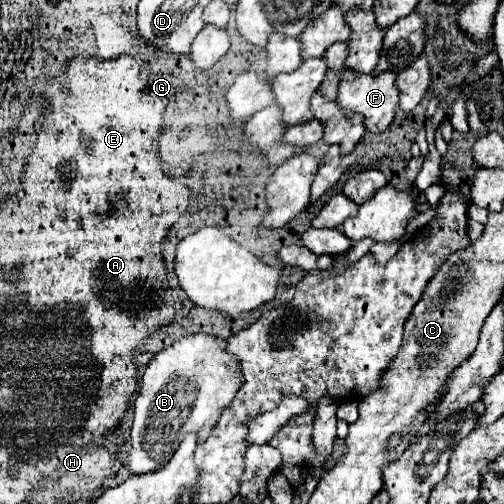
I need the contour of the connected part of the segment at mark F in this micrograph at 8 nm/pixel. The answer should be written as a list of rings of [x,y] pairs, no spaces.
[[[345,70],[339,82],[339,94],[337,104],[341,106],[343,114],[355,116],[361,114],[365,118],[365,130],[367,132],[385,132],[399,108],[399,92],[395,88],[395,72],[383,72],[377,78],[371,74],[355,74]]]

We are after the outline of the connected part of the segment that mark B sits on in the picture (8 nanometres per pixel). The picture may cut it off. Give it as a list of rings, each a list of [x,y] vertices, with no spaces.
[[[193,334],[161,350],[147,366],[135,400],[135,418],[131,428],[131,474],[145,474],[165,466],[181,440],[195,432],[199,442],[207,440],[221,412],[235,398],[243,384],[239,360],[227,354],[223,338],[211,334]]]

